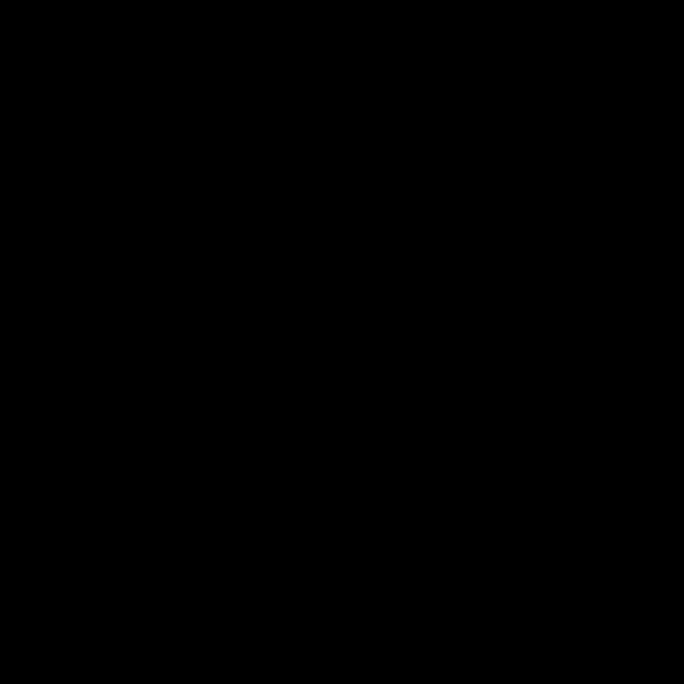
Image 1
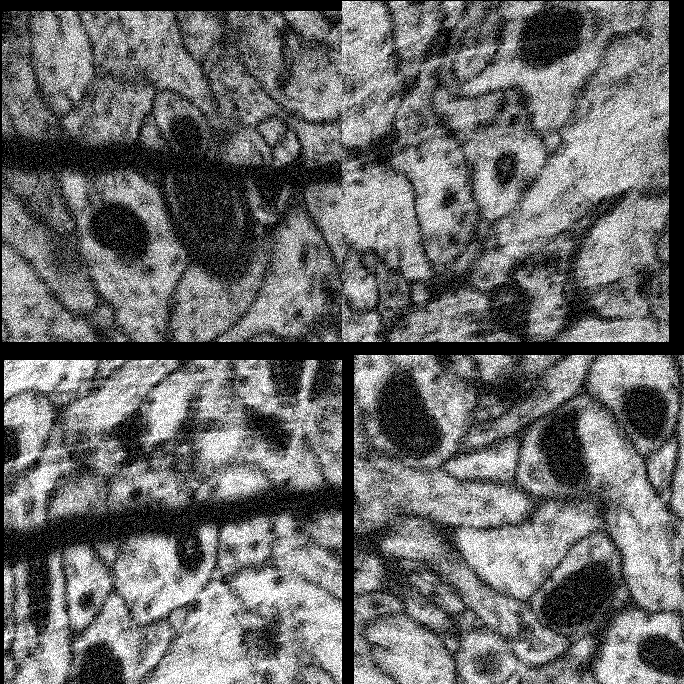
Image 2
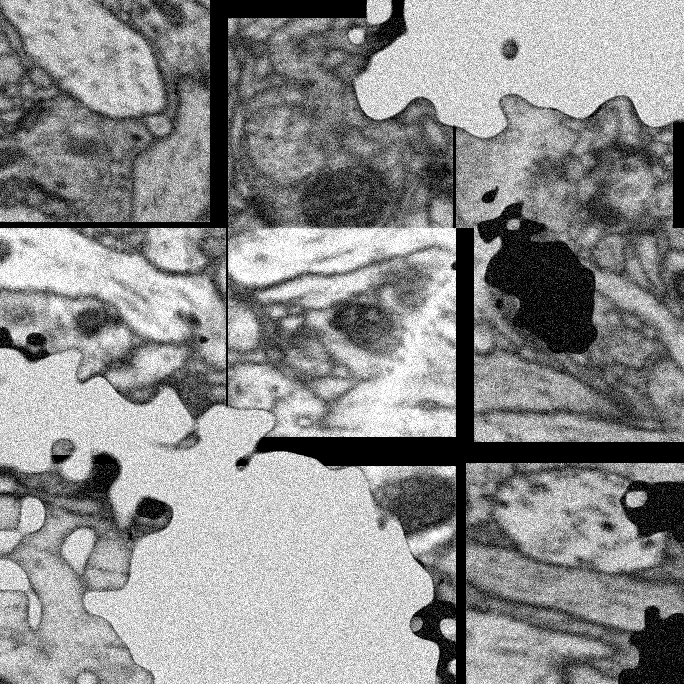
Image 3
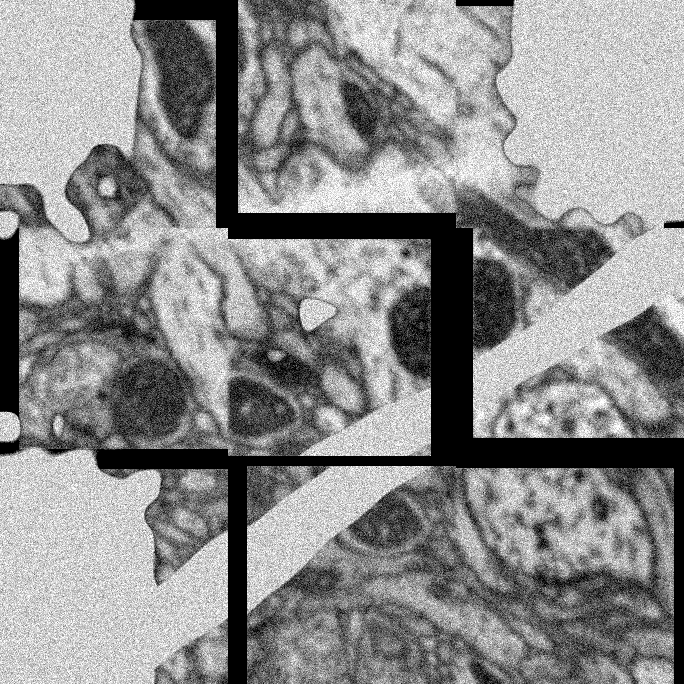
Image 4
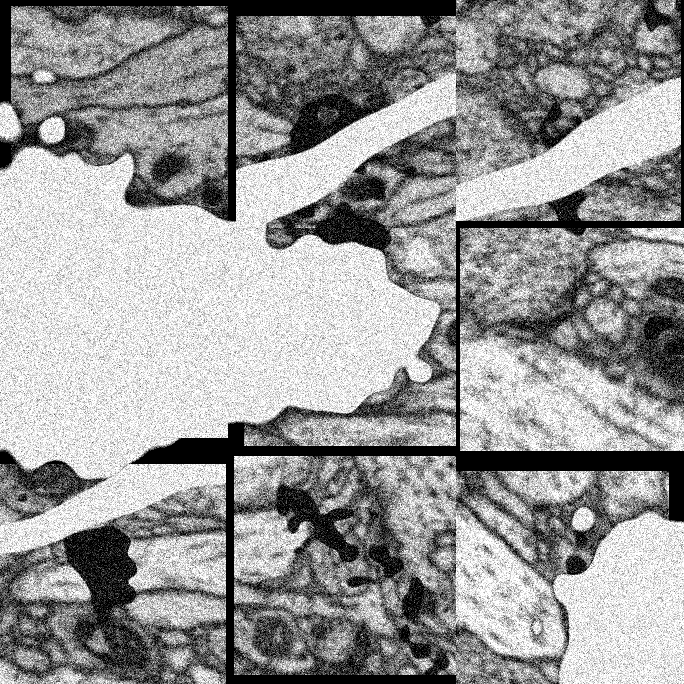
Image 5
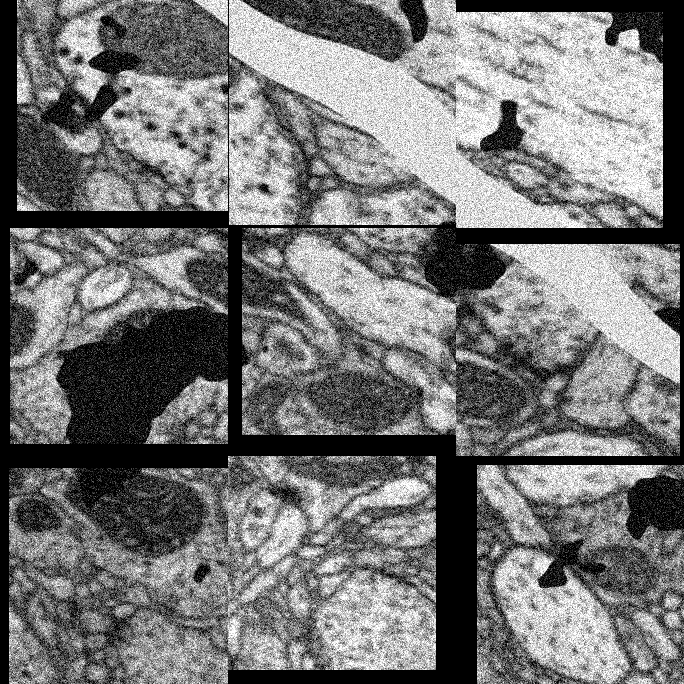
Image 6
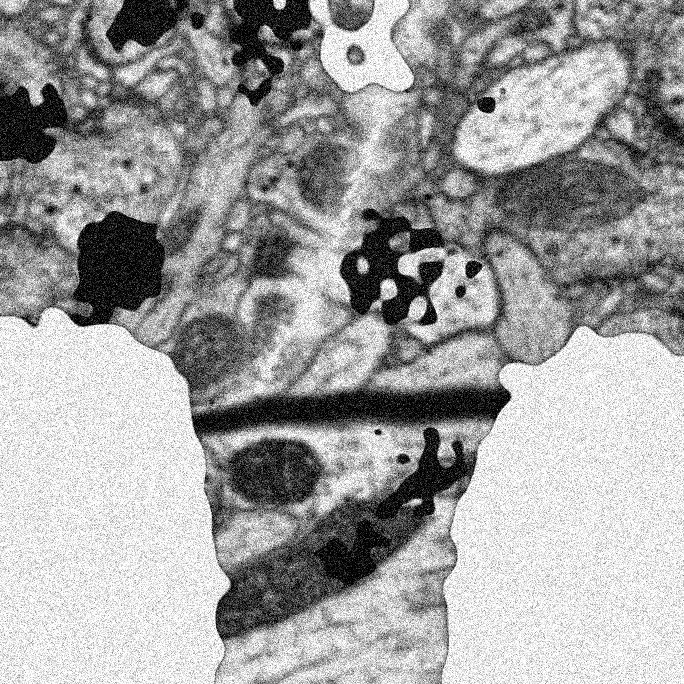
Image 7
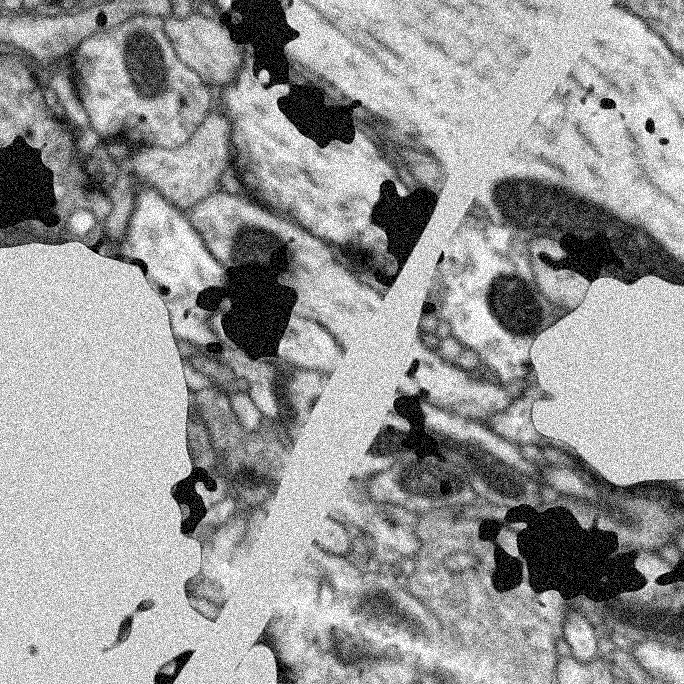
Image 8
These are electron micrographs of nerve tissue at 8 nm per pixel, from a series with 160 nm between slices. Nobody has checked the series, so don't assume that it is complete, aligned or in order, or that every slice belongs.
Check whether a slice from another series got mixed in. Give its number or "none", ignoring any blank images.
2

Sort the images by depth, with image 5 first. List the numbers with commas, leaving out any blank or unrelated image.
5, 3, 4, 7, 8, 6

